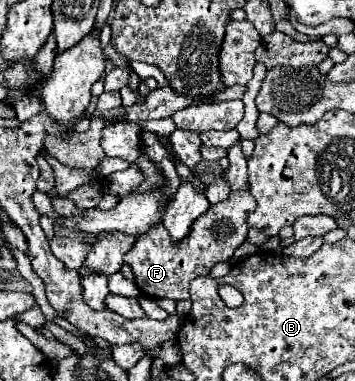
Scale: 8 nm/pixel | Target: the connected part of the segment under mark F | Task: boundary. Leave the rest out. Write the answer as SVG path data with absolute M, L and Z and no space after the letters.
M239 143L227 149L227 157L229 157L227 181L231 185L229 199L223 201L223 203L211 205L209 211L205 215L201 215L201 219L197 219L197 223L193 223L193 235L189 235L189 239L185 239L185 243L181 243L181 247L173 247L168 231L165 231L165 227L161 227L161 223L159 223L159 225L151 227L151 231L145 233L141 239L137 239L135 245L133 245L133 249L125 255L125 263L131 265L131 269L135 273L135 285L141 289L143 295L147 295L147 297L169 297L173 301L189 299L189 283L191 283L191 279L201 277L201 275L209 275L211 267L215 263L219 263L219 261L229 261L233 257L235 249L247 239L249 227L245 223L245 217L255 207L253 197L249 195L249 191L245 191L245 187L247 187L247 159L245 159Z

